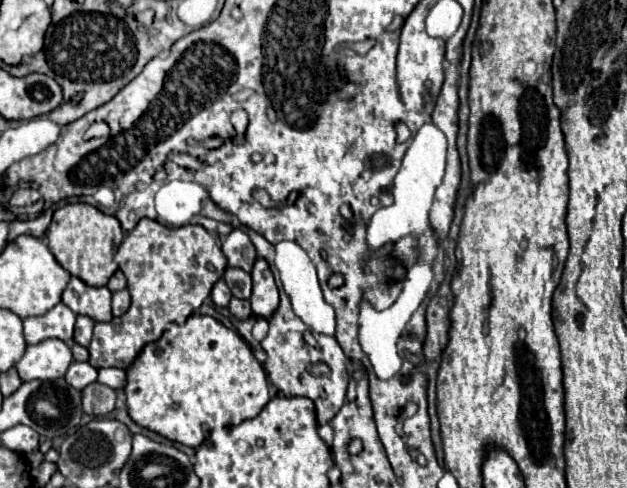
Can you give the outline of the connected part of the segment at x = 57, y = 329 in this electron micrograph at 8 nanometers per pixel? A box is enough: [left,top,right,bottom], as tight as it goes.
[24,303,76,345]

